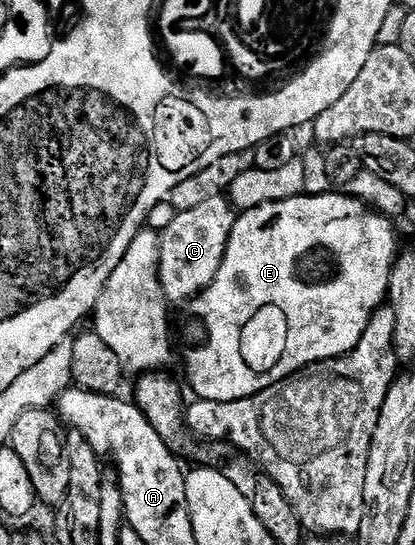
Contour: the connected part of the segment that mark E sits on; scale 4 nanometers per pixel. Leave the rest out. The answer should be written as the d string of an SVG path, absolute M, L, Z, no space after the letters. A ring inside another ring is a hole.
M329 191L333 192L325 192L322 196L302 194L295 198L287 198L283 202L271 202L238 215L229 235L223 262L219 266L219 274L213 279L211 286L204 288L201 295L192 300L187 308L193 317L190 318L189 329L185 332L185 372L189 375L189 384L194 392L192 395L196 399L211 402L242 400L295 375L308 364L317 364L321 360L334 360L347 355L357 345L359 338L363 338L367 322L371 322L377 309L386 303L389 294L389 275L399 255L397 232L389 221L390 217L374 210L364 199L356 200L353 196L340 196L337 193L340 191Z

